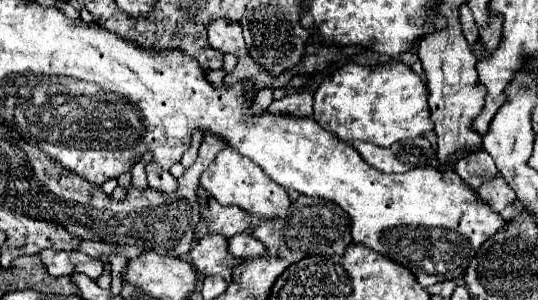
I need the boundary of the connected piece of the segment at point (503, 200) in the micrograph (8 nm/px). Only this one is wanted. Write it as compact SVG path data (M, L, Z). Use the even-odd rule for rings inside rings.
M496 178L492 182L486 182L478 188L478 202L488 204L494 210L504 210L516 200L514 190L506 184L504 178Z

